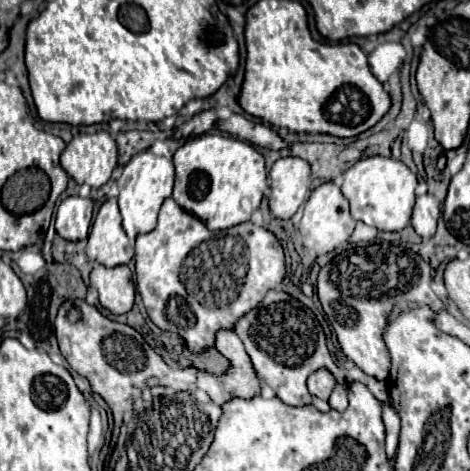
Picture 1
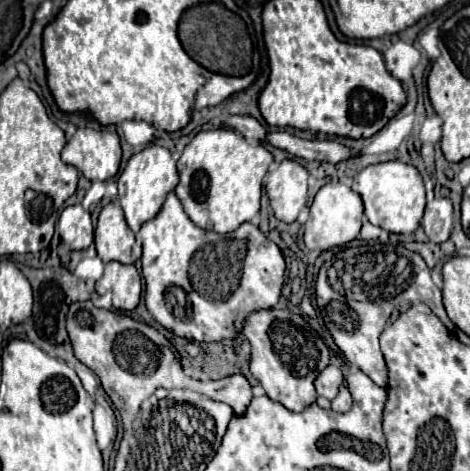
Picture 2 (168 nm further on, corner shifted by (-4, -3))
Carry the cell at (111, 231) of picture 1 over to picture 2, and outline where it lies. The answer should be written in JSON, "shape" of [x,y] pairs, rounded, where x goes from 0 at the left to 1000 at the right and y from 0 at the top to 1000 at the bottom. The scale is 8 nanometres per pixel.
{"shape":[[[251,427],[230,431],[213,448],[200,490],[200,512],[204,512],[209,546],[221,558],[255,554],[272,563],[298,546],[298,529],[289,524],[285,495],[277,490]]]}

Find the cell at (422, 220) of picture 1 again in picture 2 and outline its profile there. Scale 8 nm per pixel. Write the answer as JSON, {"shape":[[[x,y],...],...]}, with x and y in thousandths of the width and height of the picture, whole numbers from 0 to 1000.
{"shape":[[[923,423],[906,435],[898,482],[915,512],[945,516],[962,495],[966,435],[957,423]]]}

